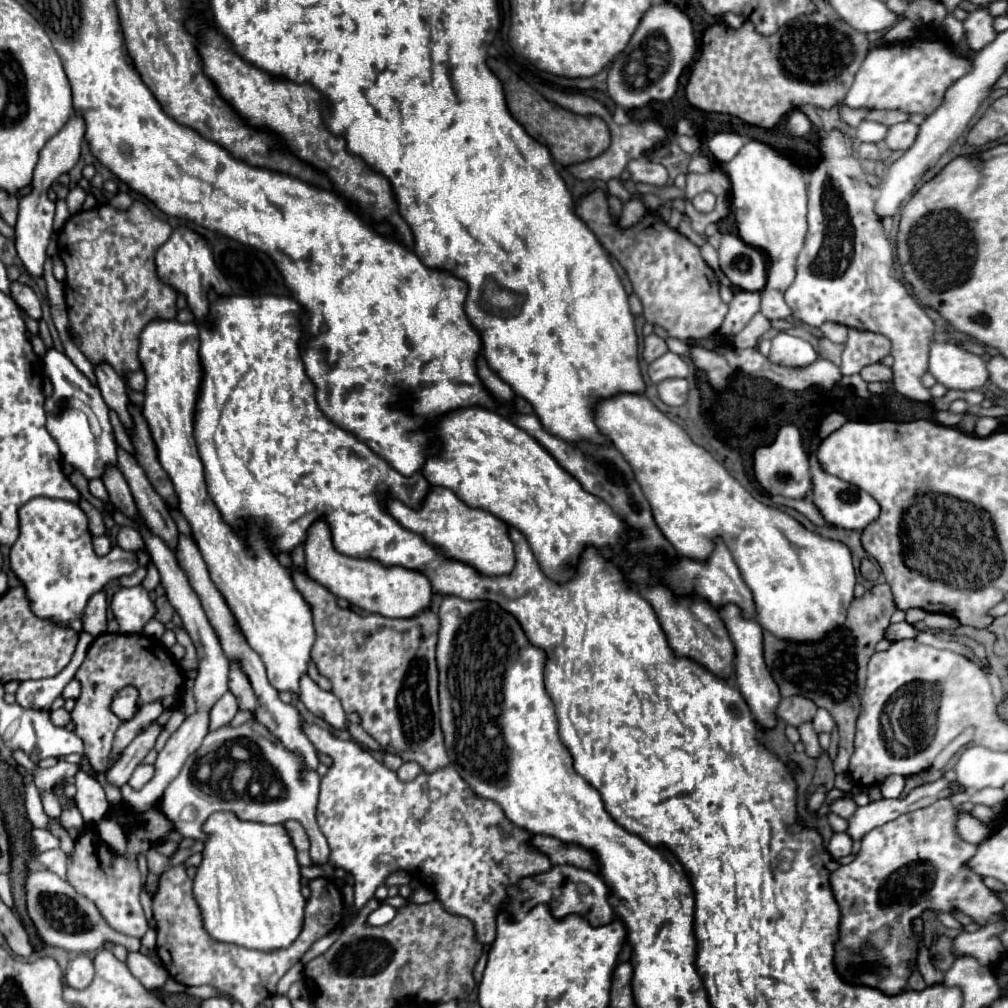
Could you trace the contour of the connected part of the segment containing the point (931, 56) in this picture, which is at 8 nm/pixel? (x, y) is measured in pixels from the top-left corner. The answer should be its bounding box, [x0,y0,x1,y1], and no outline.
[845,40,971,116]

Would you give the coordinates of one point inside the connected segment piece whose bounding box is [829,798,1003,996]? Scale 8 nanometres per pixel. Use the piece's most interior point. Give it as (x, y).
(917, 862)

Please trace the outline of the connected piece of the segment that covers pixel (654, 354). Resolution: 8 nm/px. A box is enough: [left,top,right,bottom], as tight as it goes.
[643,334,667,362]

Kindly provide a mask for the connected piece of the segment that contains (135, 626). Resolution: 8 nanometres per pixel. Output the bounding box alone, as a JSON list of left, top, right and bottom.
[109,586,155,634]

